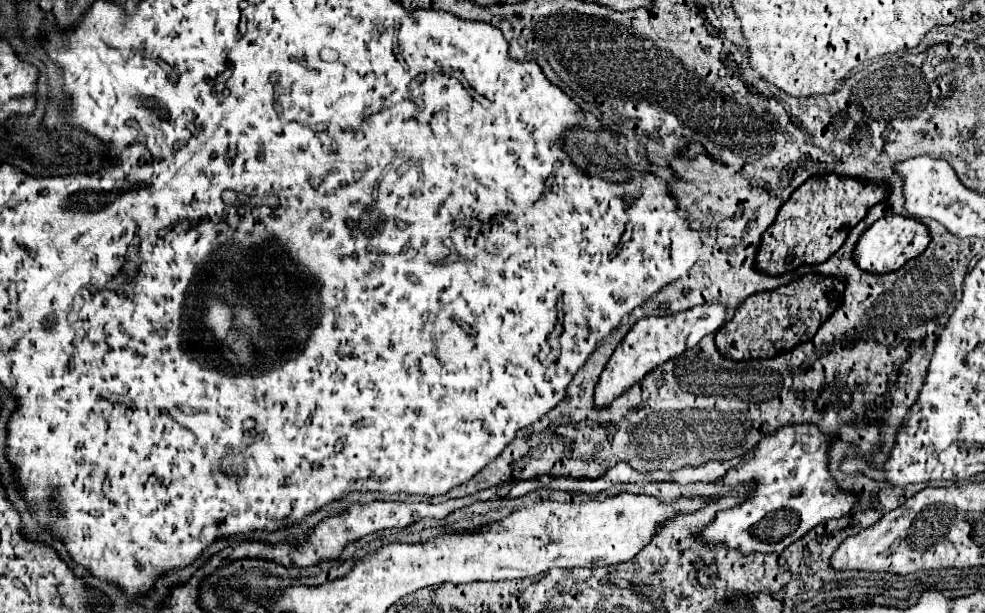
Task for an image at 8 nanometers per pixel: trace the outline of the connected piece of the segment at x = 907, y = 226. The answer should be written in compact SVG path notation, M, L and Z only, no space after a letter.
M886 215L878 219L870 229L866 229L856 245L854 257L860 269L872 271L872 273L890 273L900 269L906 261L918 257L924 253L924 249L930 243L930 231L924 223L920 223L914 217L904 217L904 215Z

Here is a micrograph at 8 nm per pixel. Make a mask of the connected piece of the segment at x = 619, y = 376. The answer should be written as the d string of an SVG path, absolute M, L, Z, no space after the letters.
M710 303L710 305L698 305L674 315L664 317L642 317L634 323L634 327L626 333L626 337L620 341L616 351L612 353L606 369L602 371L600 383L596 387L596 407L604 407L612 403L620 393L624 393L630 385L638 383L648 371L664 363L666 359L678 357L684 351L692 349L702 337L718 331L728 319L728 307L726 303Z

